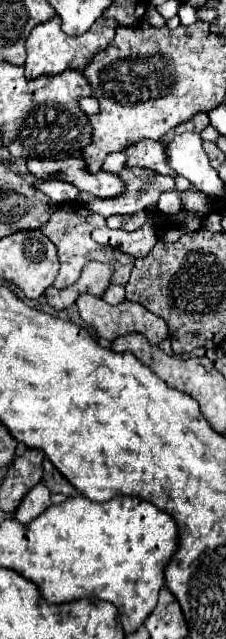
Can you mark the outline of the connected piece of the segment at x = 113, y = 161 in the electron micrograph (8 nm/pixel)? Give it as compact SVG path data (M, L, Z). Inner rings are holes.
M116 151L116 153L106 157L102 169L104 171L122 171L124 165L126 165L126 153L124 151Z

